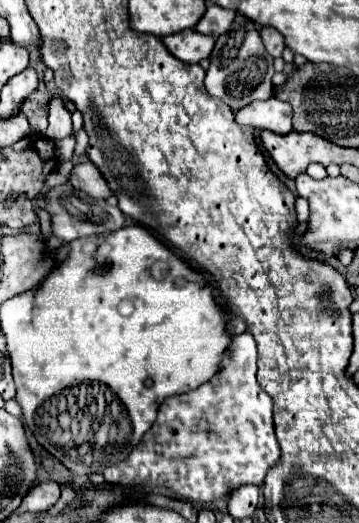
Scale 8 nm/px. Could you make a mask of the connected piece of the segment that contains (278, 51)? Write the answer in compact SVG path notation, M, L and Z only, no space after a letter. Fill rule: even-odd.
M262 27L260 29L260 37L262 37L262 43L264 43L264 47L266 47L266 51L268 51L270 57L276 59L276 57L282 55L282 51L284 51L284 39L280 37L280 33L276 29Z

